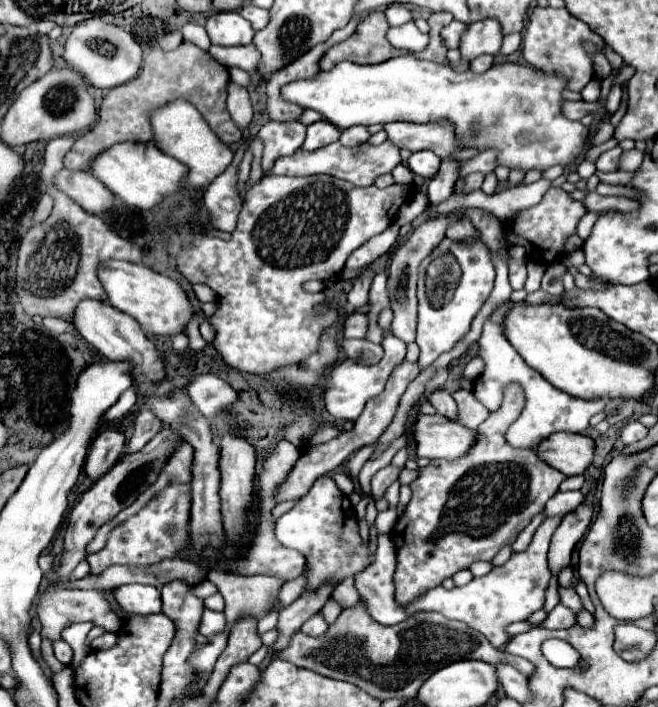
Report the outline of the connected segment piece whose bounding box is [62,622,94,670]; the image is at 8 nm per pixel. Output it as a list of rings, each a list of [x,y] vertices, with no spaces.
[[[78,622],[78,624],[68,626],[62,632],[62,640],[66,640],[70,644],[70,648],[74,650],[73,659],[70,664],[72,670],[76,670],[82,664],[84,656],[90,652],[88,646],[86,646],[86,638],[88,638],[88,632],[92,630],[92,626],[94,626],[92,622]]]

